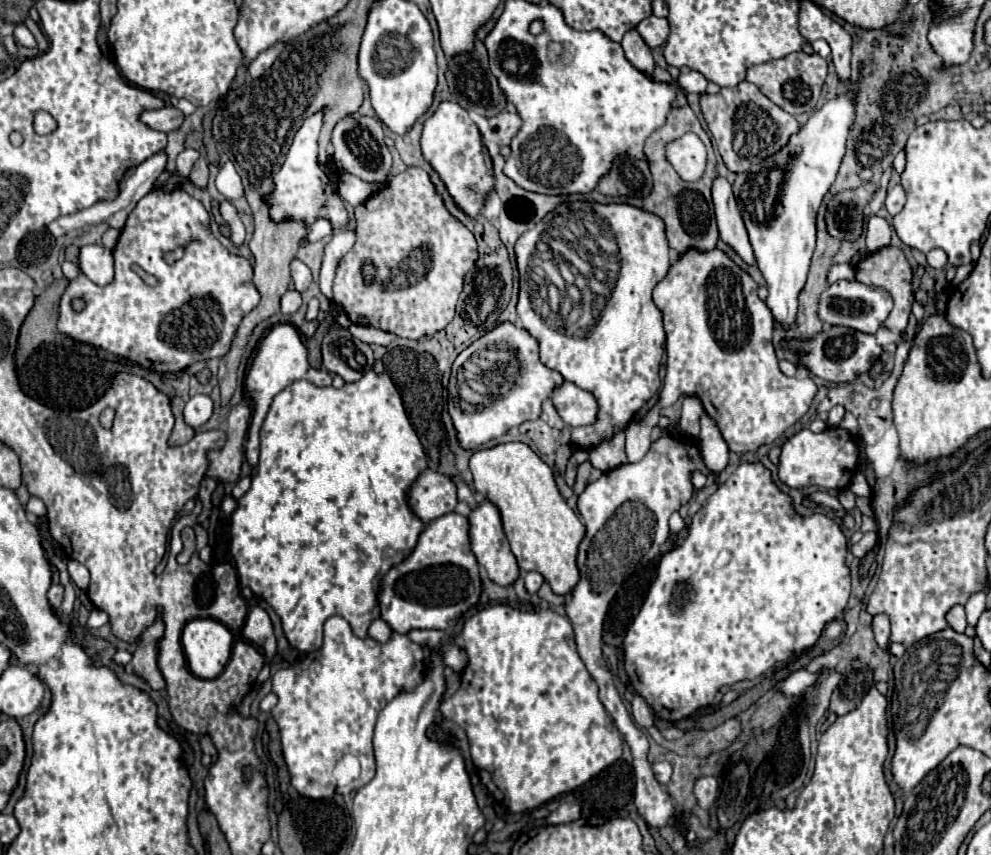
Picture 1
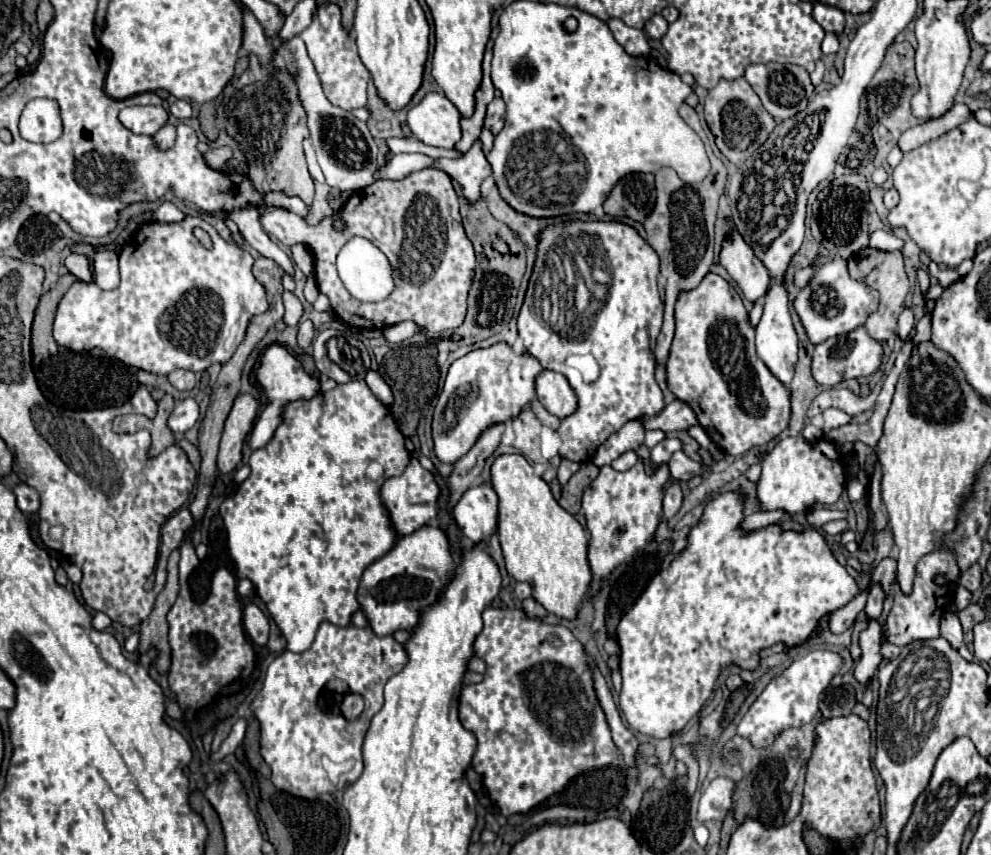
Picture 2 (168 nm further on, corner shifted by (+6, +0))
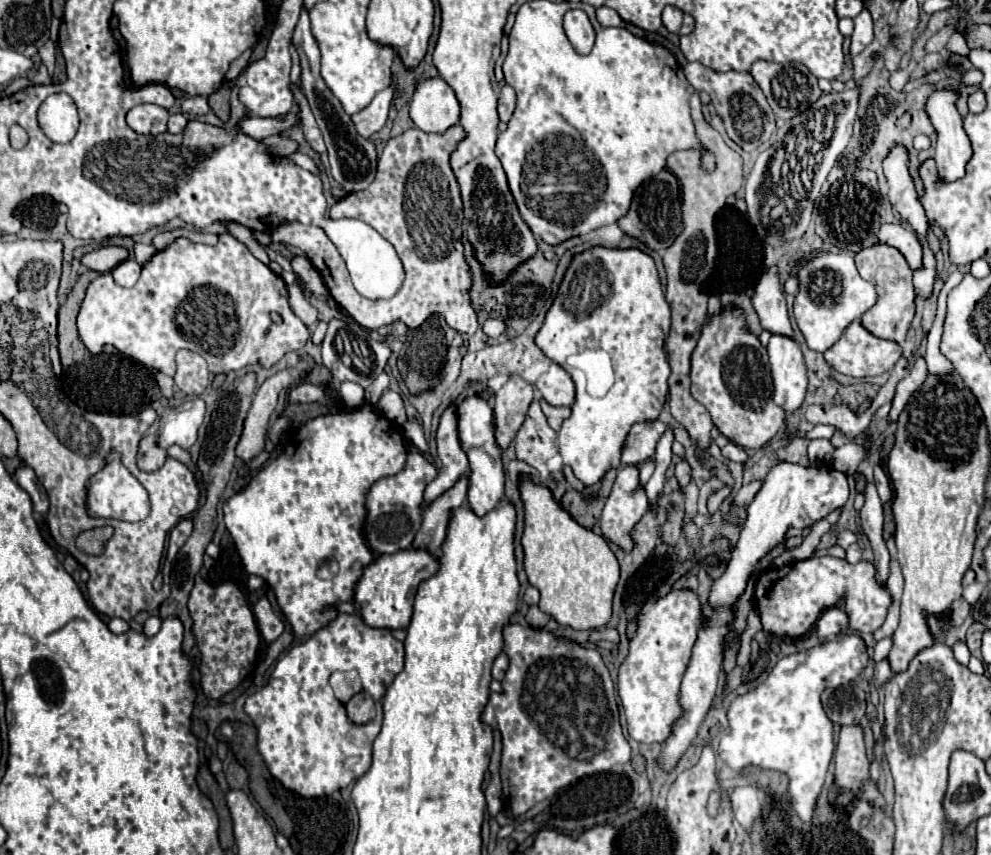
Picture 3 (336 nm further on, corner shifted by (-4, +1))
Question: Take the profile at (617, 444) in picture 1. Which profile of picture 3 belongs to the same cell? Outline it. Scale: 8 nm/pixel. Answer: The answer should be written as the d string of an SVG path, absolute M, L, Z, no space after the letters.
M651 421L651 423L637 423L631 427L625 447L623 447L623 457L621 465L639 465L645 463L653 457L655 445L665 433L667 425L661 421Z

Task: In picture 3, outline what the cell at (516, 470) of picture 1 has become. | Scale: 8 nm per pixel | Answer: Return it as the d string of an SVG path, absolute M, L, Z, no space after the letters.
M523 477L521 497L525 503L525 573L529 583L539 589L539 609L553 617L559 625L587 631L609 623L613 593L619 581L619 563L601 535L581 527L571 515L551 497L551 491L533 485Z

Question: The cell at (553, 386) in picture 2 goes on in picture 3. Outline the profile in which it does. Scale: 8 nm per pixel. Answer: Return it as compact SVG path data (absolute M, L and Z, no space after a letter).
M551 363L549 369L537 377L535 387L551 405L573 405L575 383L569 377L569 373L557 363Z

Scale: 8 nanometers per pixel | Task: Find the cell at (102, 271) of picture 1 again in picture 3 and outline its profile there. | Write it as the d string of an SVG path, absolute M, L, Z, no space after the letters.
M127 259L127 261L119 263L111 273L113 273L113 279L115 279L117 285L121 285L121 287L133 287L139 281L141 265L135 259Z

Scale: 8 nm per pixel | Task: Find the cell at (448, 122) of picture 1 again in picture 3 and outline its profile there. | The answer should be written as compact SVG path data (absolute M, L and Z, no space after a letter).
M441 77L425 79L415 87L409 115L419 129L441 133L459 121L459 113L455 93Z

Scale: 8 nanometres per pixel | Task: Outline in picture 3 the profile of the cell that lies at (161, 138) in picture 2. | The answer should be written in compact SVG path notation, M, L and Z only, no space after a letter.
M173 113L173 115L169 117L167 131L169 131L169 133L181 133L181 131L185 129L185 125L187 125L187 117L185 117L183 113Z

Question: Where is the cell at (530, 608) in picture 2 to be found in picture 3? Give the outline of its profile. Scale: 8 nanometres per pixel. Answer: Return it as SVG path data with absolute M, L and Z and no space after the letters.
M529 607L529 613L527 613L525 619L527 619L527 623L529 623L531 627L535 627L535 629L543 629L545 623L549 621L549 617L539 611L539 607Z

